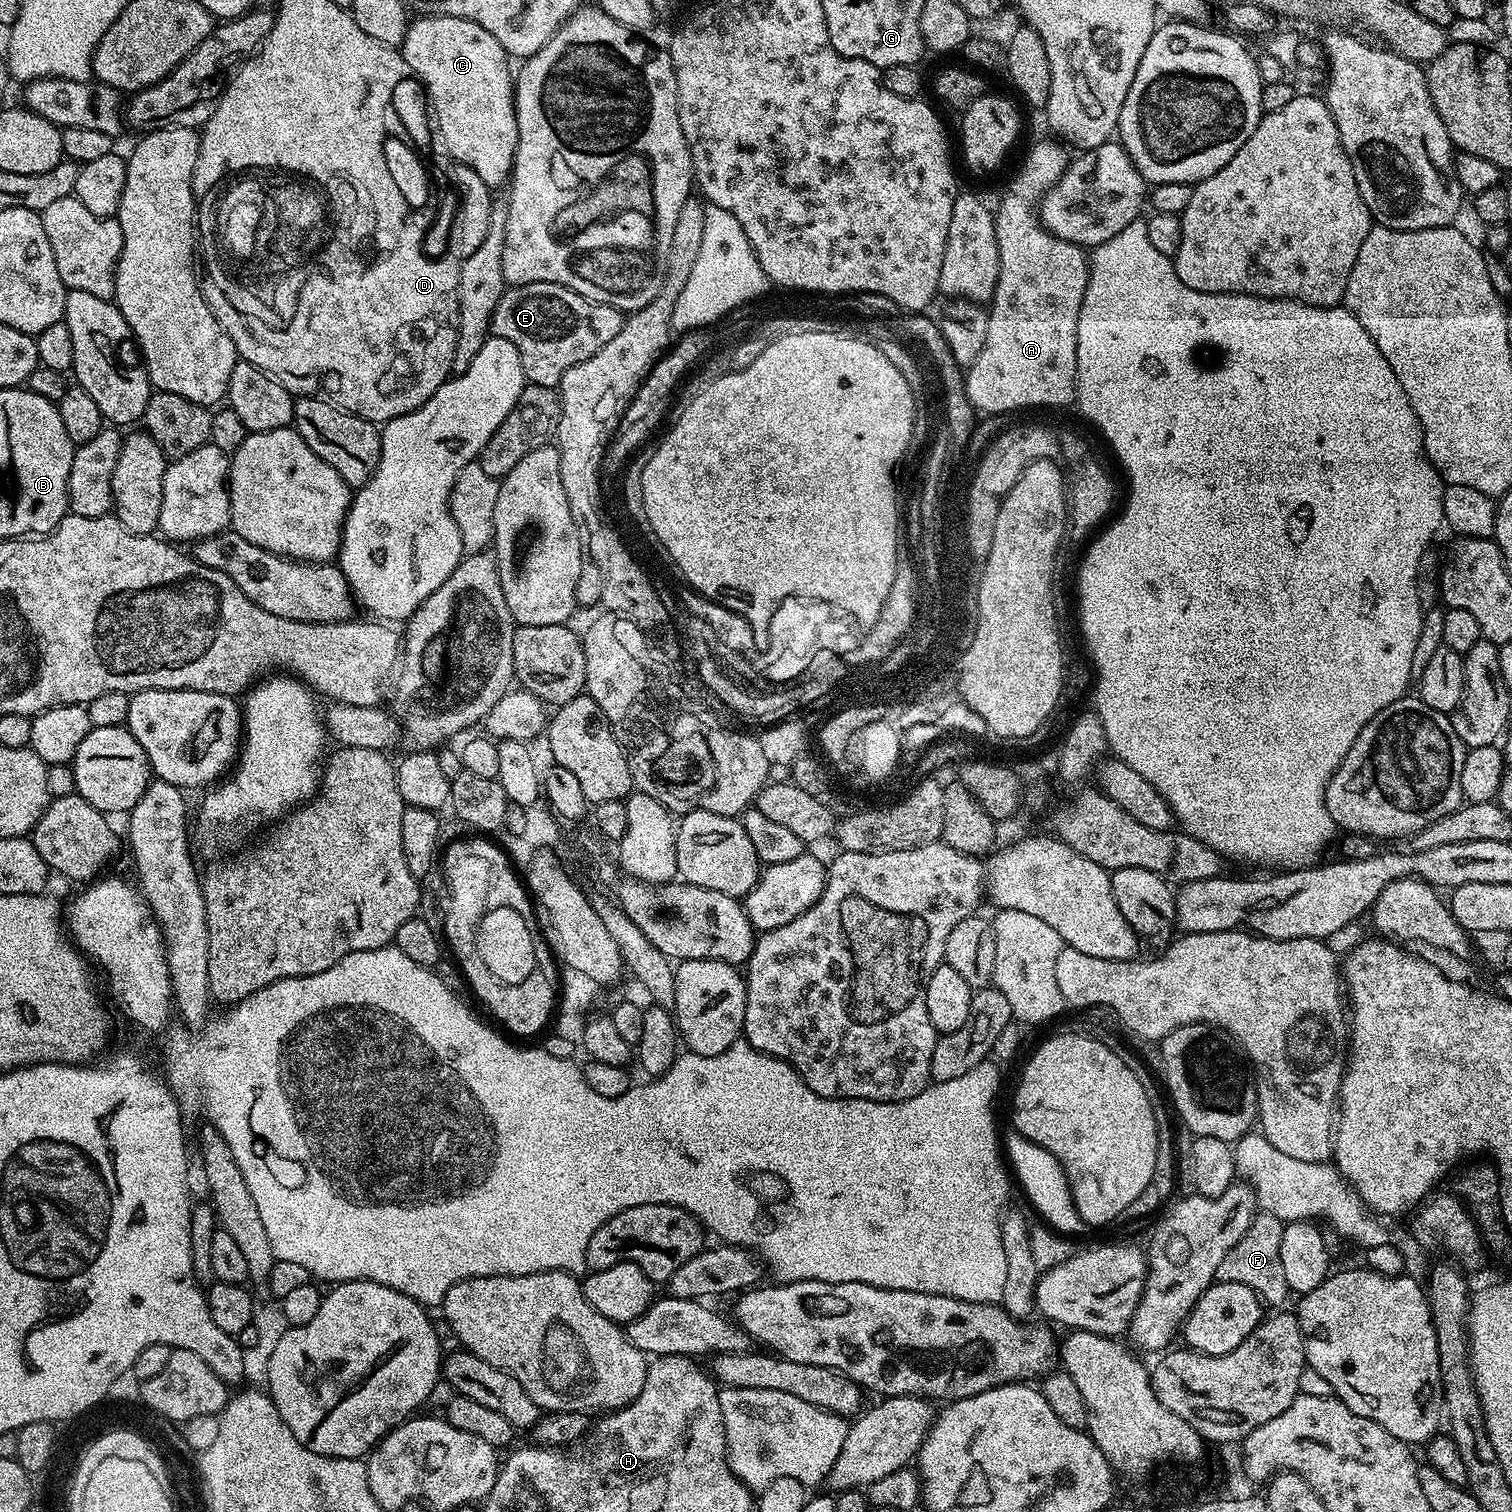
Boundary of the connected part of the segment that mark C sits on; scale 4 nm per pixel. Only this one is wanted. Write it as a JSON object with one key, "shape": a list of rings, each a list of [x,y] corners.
{"shape":[[[427,15],[409,23],[402,51],[404,61],[408,63],[408,72],[423,84],[428,97],[432,148],[440,151],[441,157],[470,166],[470,170],[474,170],[474,174],[478,174],[478,178],[482,178],[488,188],[503,189],[512,175],[518,142],[514,72],[508,69],[510,57],[498,38],[494,38],[490,30],[482,30],[478,22],[466,22],[466,18]]]}

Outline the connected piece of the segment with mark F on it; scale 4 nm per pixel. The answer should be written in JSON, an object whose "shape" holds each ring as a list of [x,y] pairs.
{"shape":[[[1261,1211],[1256,1215],[1252,1219],[1250,1230],[1246,1230],[1246,1234],[1240,1239],[1238,1246],[1234,1246],[1230,1250],[1230,1254],[1226,1254],[1226,1258],[1222,1258],[1222,1266],[1218,1266],[1216,1271],[1216,1280],[1242,1282],[1242,1286],[1250,1286],[1250,1290],[1258,1293],[1265,1305],[1287,1305],[1284,1303],[1290,1299],[1290,1293],[1286,1282],[1286,1273],[1282,1271],[1282,1230],[1284,1225],[1283,1221],[1268,1212]]]}

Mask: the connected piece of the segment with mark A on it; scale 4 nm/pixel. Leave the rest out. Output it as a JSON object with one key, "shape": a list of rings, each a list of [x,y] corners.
{"shape":[[[1055,139],[1044,140],[1041,144],[1036,144],[1028,152],[1028,157],[1024,160],[1024,165],[1016,172],[1016,177],[1008,184],[1008,189],[1004,192],[1004,197],[1000,200],[1000,205],[995,205],[994,215],[996,218],[996,241],[998,242],[998,282],[990,301],[990,311],[988,313],[988,325],[986,326],[986,346],[982,346],[982,354],[967,369],[966,385],[969,402],[977,413],[980,412],[1016,412],[1019,408],[1064,408],[1070,405],[1076,398],[1076,355],[1078,354],[1078,314],[1082,310],[1082,298],[1086,294],[1088,285],[1088,266],[1090,256],[1081,245],[1074,242],[1066,242],[1058,238],[1053,232],[1047,232],[1040,222],[1040,200],[1044,197],[1049,188],[1053,188],[1062,178],[1070,163],[1070,156],[1067,156],[1065,145]]]}

